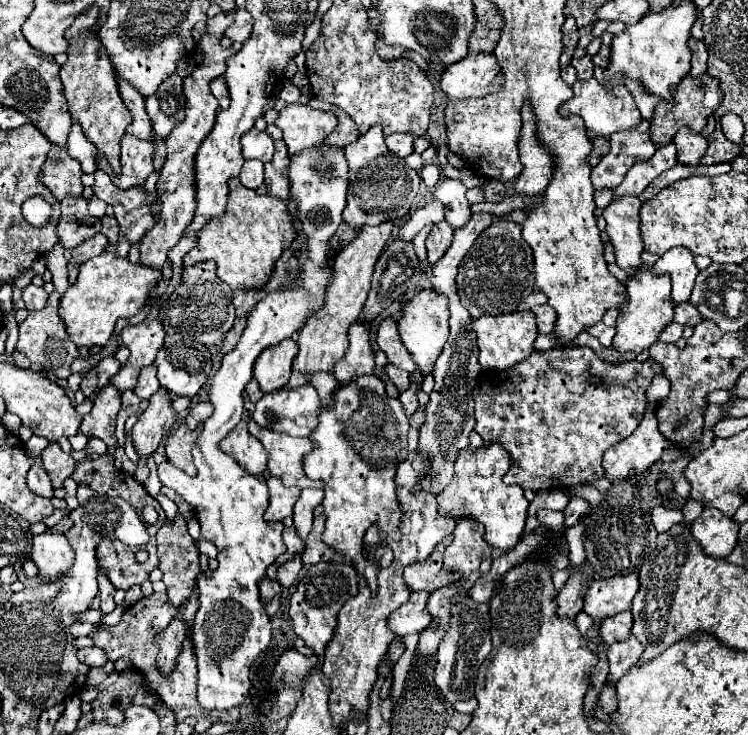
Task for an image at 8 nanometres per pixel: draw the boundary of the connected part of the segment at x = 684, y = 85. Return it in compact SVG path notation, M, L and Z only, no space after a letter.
M706 73L696 79L684 77L684 81L680 81L680 85L676 87L676 105L668 105L668 101L660 101L654 111L652 127L650 127L650 137L654 145L656 147L668 145L668 141L672 141L672 135L676 135L682 127L700 133L706 127L706 119L720 107L720 101L722 101L722 93L714 77L708 77Z

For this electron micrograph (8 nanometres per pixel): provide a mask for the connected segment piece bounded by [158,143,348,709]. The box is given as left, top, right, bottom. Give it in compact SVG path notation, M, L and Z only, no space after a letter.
M318 143L310 149L304 149L296 157L290 159L290 197L298 201L298 213L304 223L304 233L308 235L308 261L306 261L306 271L302 273L302 281L278 289L276 293L270 293L266 299L262 299L250 313L248 325L238 341L238 345L224 355L222 367L218 373L212 377L210 383L210 403L214 405L214 413L204 421L204 427L192 447L192 457L194 465L198 469L196 477L186 475L178 467L172 467L172 463L160 463L158 465L158 477L162 485L174 489L186 503L190 503L192 511L196 513L196 519L202 527L202 537L212 541L218 547L218 569L212 573L212 577L206 577L200 573L198 577L198 591L200 591L200 609L196 613L194 625L190 627L190 641L194 645L194 655L196 655L196 667L198 667L198 703L204 709L230 709L238 707L244 703L244 699L250 695L250 667L256 661L260 653L264 653L270 645L270 617L264 613L264 605L260 603L258 595L258 581L266 575L266 567L276 561L278 555L286 551L282 543L282 523L266 523L264 521L264 511L268 507L268 487L264 481L258 481L256 477L248 475L246 469L240 469L228 453L220 449L220 441L230 433L240 423L240 417L244 413L244 399L242 391L252 379L252 367L256 357L270 345L276 345L284 339L288 339L294 331L298 331L306 317L318 309L324 303L324 291L326 285L330 283L332 275L332 263L328 261L328 239L336 233L340 221L342 221L342 211L346 207L346 191L348 191L348 163L344 157L344 149L332 147L328 143Z

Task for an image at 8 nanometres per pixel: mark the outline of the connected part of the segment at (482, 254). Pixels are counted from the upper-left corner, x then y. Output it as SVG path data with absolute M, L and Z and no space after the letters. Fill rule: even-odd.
M494 217L492 225L464 255L456 283L460 301L470 311L472 319L516 311L520 301L534 291L534 257L530 245L522 239L522 227L502 217Z

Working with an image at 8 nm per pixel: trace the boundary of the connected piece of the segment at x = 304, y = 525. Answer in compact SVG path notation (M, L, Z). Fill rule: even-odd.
M304 489L300 499L296 501L294 507L294 527L298 529L296 533L302 537L302 541L306 543L308 533L312 529L312 517L314 517L314 509L322 503L322 491L320 489Z

